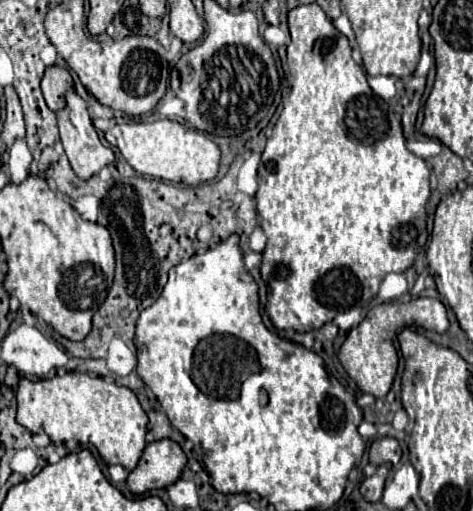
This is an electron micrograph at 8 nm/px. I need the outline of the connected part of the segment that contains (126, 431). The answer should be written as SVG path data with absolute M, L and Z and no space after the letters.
M65 374L65 376L53 376L45 380L31 382L27 378L21 378L19 388L17 388L17 422L25 426L33 434L47 434L51 442L67 442L67 440L77 440L79 444L93 444L101 458L107 464L121 464L127 472L131 472L145 448L145 434L147 434L147 414L141 408L137 396L125 388L125 386L115 386L113 382L107 382L103 378L91 378L87 374Z

